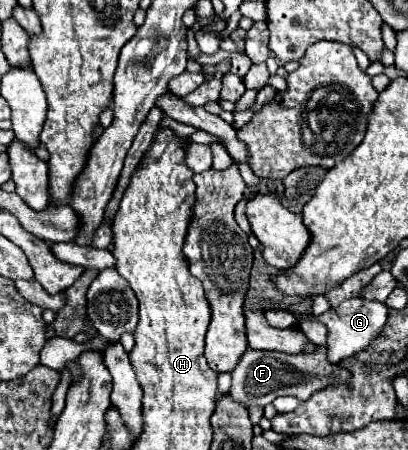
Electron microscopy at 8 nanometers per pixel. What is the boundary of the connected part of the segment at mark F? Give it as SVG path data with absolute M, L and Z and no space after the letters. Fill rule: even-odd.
M325 345L317 347L315 353L299 353L299 355L287 355L281 351L257 351L249 347L231 375L233 375L231 395L237 401L245 403L247 407L253 405L265 407L281 395L291 395L297 397L299 401L307 401L315 391L321 391L329 385L345 385L351 379L351 371L347 371L347 367L343 367L341 363L331 365L331 361L327 361Z

